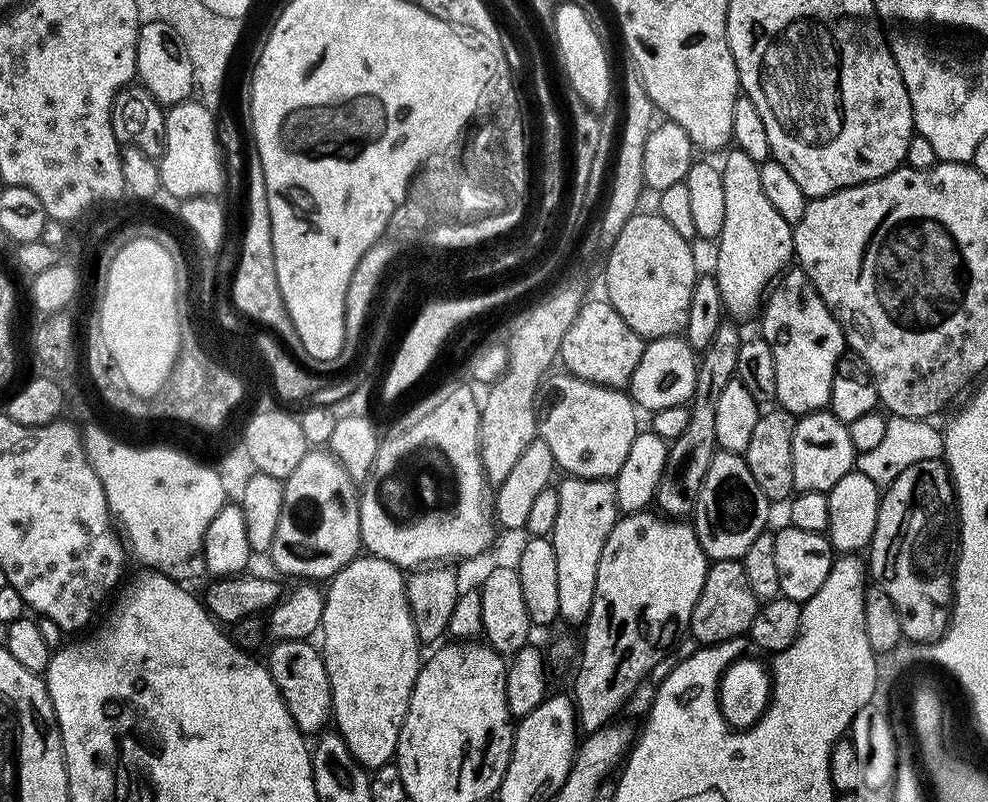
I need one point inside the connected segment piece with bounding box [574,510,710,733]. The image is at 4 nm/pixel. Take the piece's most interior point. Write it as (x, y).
(652, 569)

